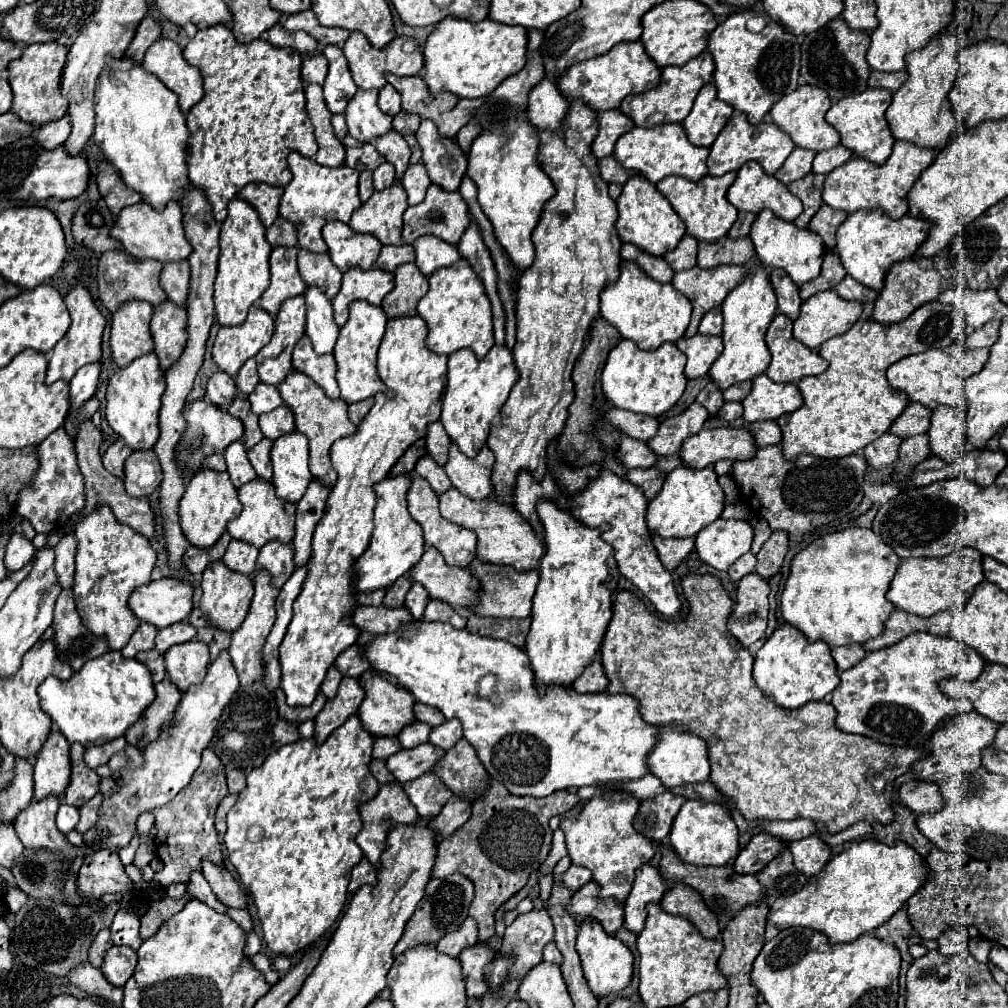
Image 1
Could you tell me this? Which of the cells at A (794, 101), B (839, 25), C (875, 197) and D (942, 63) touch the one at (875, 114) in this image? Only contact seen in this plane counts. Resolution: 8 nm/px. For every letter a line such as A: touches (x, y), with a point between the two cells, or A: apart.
A: touches (830, 124)
B: touches (850, 94)
C: touches (874, 162)
D: touches (886, 118)

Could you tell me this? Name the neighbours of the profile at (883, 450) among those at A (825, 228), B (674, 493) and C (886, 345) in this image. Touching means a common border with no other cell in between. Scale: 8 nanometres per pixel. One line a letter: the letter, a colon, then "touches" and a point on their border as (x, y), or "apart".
A: apart
B: apart
C: touches (875, 439)

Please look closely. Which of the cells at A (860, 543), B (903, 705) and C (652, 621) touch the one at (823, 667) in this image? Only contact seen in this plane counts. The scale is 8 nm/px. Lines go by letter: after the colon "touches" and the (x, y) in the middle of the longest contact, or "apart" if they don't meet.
A: touches (806, 636)
B: touches (838, 682)
C: touches (770, 698)

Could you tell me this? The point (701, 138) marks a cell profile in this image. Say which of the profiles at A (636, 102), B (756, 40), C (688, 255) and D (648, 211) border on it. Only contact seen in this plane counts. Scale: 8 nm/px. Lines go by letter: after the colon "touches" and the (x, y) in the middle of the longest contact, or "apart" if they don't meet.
A: touches (693, 100)
B: touches (722, 100)
C: apart
D: apart

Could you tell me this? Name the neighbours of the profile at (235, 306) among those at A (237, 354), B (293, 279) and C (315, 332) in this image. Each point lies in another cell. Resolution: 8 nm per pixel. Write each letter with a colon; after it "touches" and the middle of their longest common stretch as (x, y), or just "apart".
A: touches (244, 320)
B: touches (269, 275)
C: apart

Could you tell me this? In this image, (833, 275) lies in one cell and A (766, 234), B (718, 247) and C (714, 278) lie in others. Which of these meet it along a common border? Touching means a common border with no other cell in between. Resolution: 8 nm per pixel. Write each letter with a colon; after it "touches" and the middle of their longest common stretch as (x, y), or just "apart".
A: touches (819, 271)
B: apart
C: apart

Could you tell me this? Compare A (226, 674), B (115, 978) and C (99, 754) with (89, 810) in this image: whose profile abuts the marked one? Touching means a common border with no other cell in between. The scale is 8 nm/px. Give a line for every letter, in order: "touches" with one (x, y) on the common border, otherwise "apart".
A: touches (98, 820)
B: apart
C: apart

